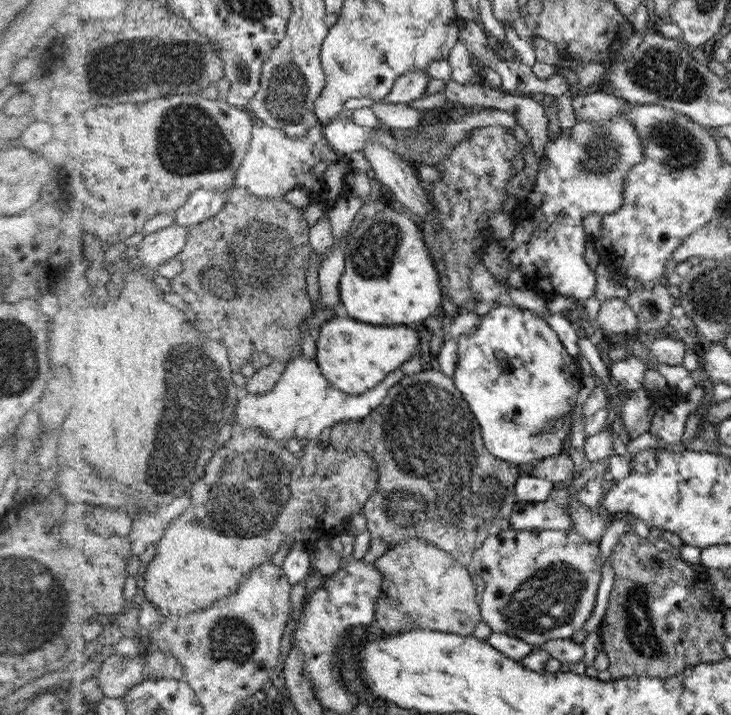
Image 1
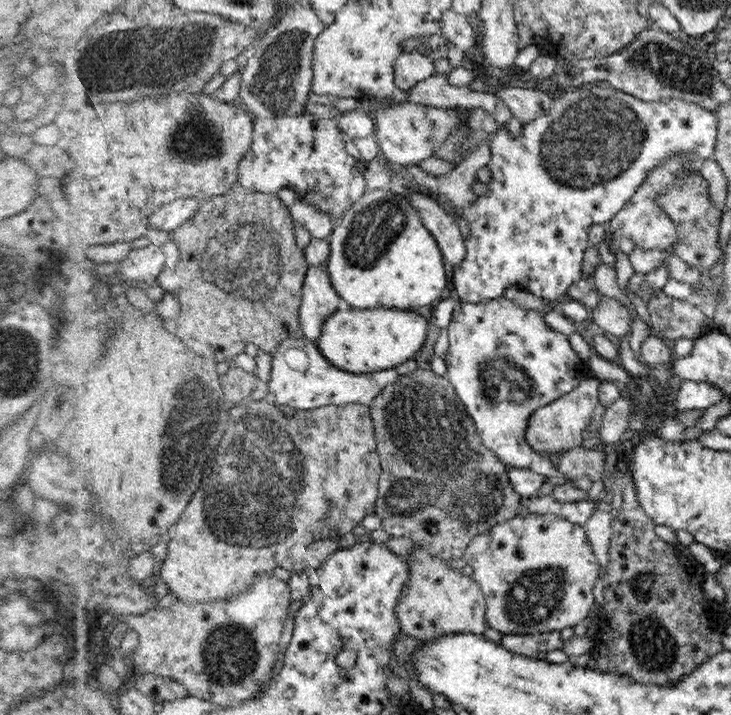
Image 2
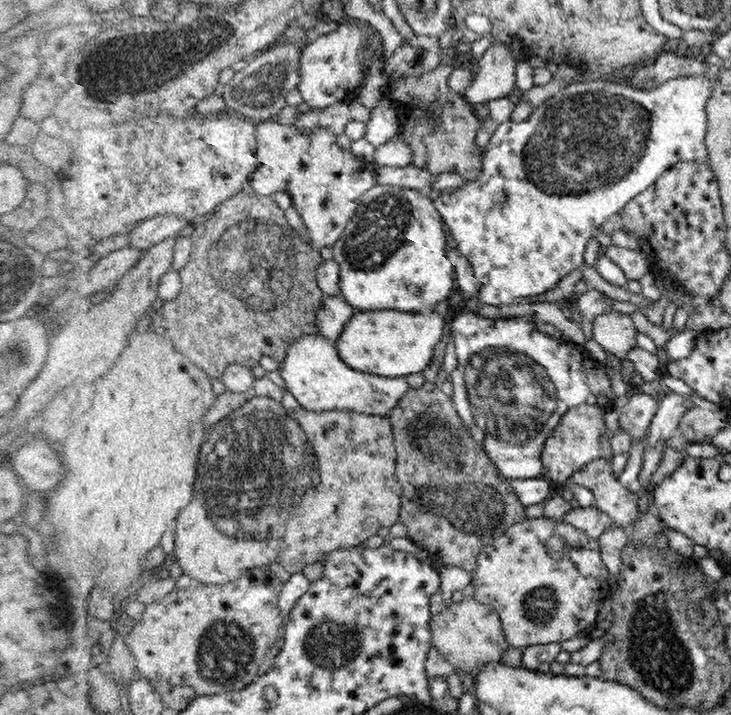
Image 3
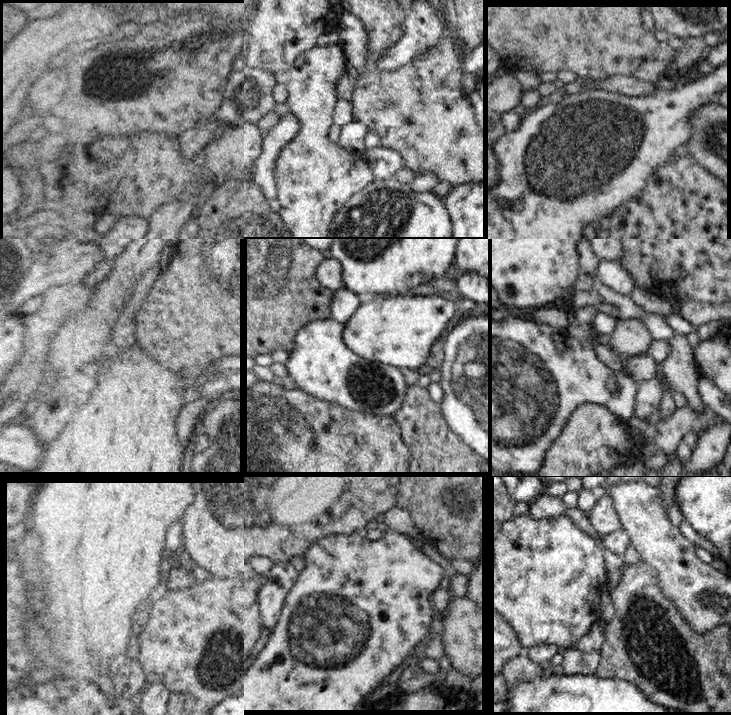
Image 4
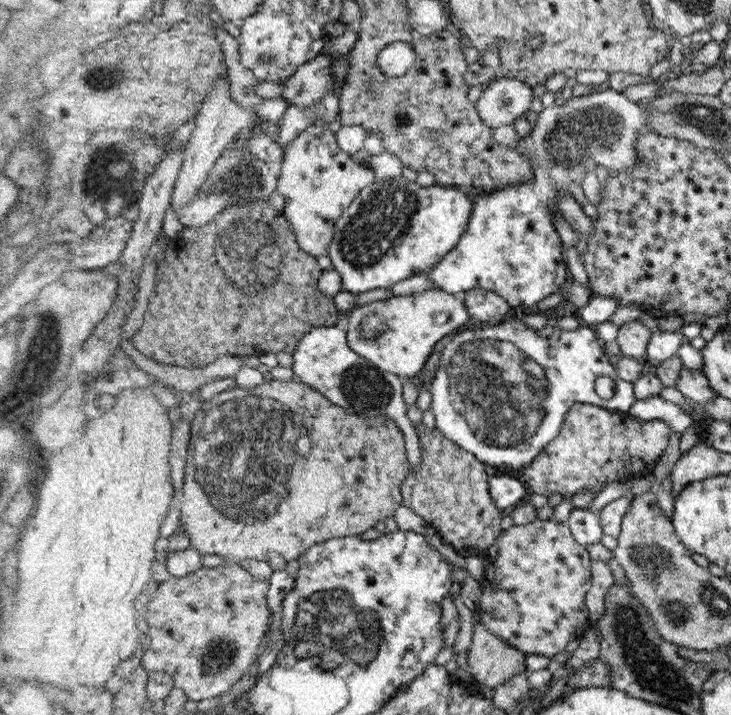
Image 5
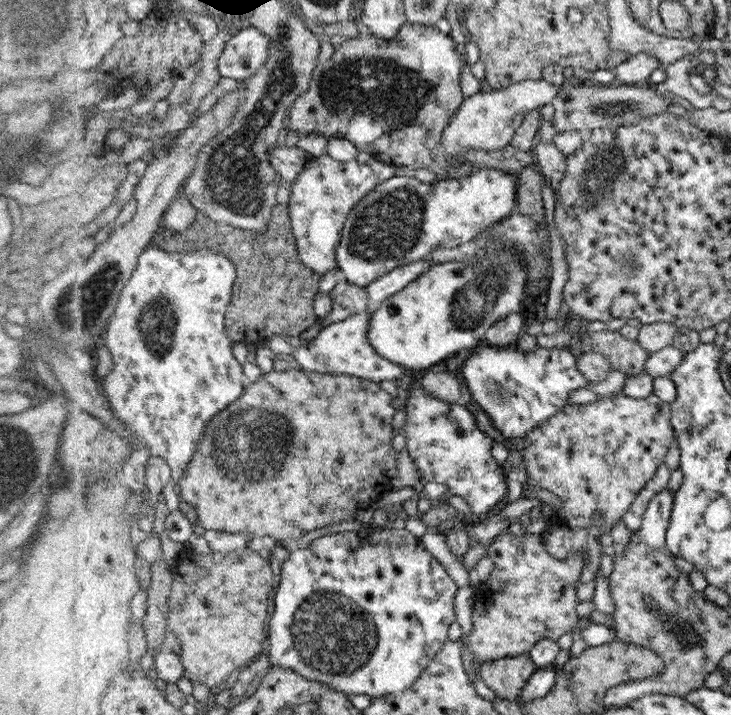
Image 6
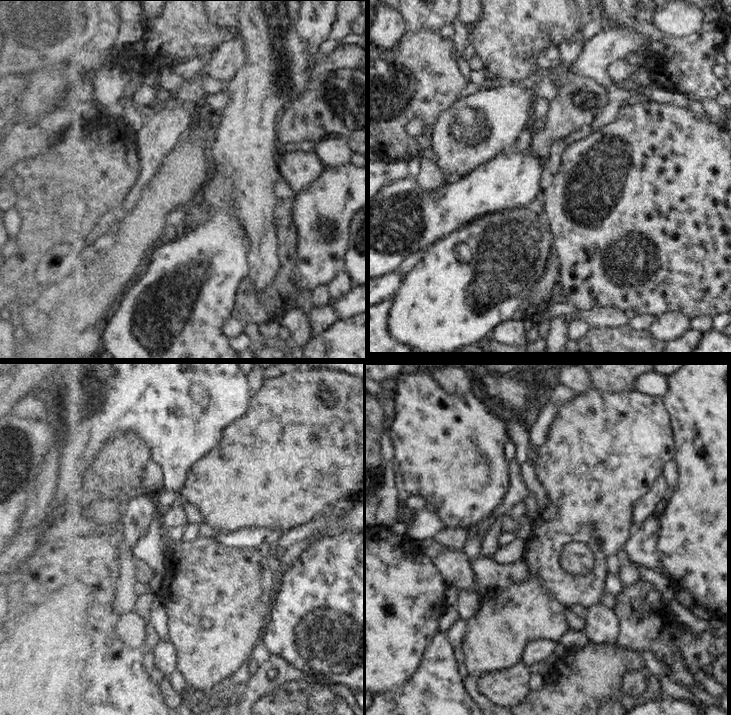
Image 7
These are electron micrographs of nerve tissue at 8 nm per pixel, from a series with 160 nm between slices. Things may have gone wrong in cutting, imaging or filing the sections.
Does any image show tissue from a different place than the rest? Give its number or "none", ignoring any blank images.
none

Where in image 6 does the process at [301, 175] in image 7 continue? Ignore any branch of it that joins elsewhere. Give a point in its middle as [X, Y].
[289, 161]

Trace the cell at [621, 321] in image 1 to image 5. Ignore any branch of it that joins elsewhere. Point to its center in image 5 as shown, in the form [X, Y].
[633, 338]

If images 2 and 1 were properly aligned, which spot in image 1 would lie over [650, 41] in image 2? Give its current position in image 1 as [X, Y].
[654, 48]

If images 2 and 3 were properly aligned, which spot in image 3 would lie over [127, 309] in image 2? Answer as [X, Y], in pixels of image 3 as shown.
[127, 304]

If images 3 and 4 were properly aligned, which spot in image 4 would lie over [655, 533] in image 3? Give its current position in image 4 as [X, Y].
[657, 527]

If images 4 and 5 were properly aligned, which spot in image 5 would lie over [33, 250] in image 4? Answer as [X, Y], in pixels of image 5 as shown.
[37, 255]

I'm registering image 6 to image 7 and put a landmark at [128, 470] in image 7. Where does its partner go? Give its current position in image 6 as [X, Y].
[131, 464]

